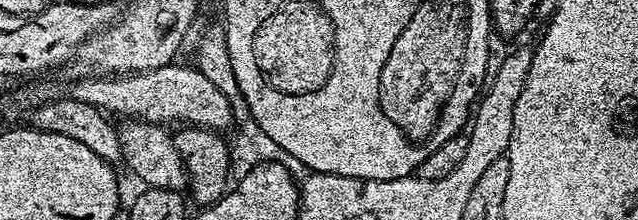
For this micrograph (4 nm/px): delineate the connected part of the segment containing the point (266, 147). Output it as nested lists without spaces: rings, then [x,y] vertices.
[[[206,30],[200,42],[196,44],[194,54],[196,54],[196,60],[194,60],[196,70],[202,72],[222,92],[222,97],[226,97],[226,101],[230,103],[234,132],[236,131],[236,140],[233,138],[230,143],[231,174],[239,177],[250,173],[260,163],[274,163],[288,170],[292,178],[297,181],[307,179],[310,174],[308,167],[302,165],[298,157],[286,153],[282,145],[277,145],[272,138],[266,137],[258,121],[254,121],[254,113],[250,113],[250,105],[246,105],[246,97],[242,97],[242,89],[238,89],[238,77],[234,77],[234,65],[230,65],[230,49],[226,45],[223,30]]]

